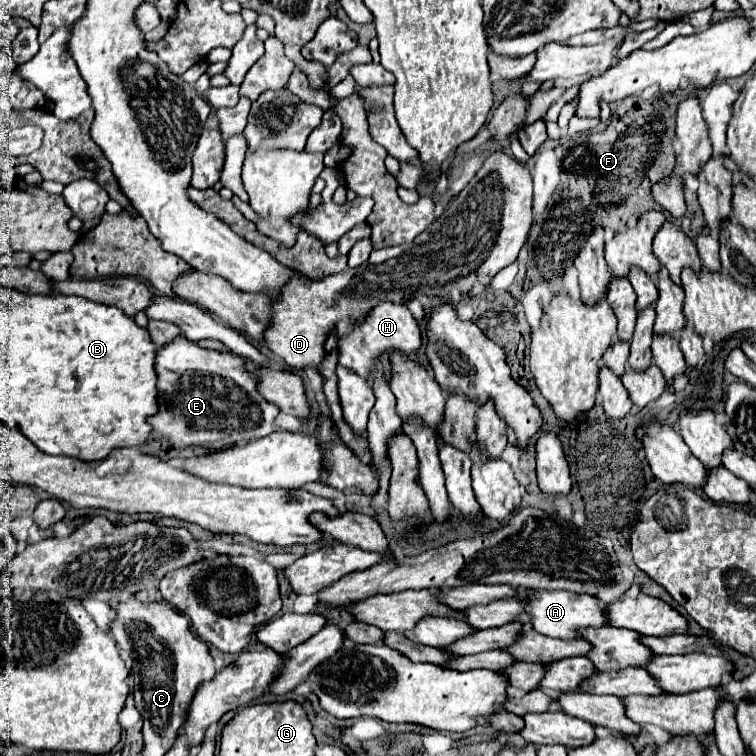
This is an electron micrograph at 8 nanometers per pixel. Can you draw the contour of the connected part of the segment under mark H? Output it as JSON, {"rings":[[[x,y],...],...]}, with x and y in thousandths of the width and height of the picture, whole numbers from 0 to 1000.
{"rings":[[[505,398],[458,448],[450,451],[447,480],[452,485],[460,485],[474,496],[489,501],[495,480],[505,467],[532,464],[534,470],[545,470],[545,467],[553,467],[556,459],[558,459],[558,440],[556,440],[550,422],[540,411],[540,406],[524,403],[516,398]]]}

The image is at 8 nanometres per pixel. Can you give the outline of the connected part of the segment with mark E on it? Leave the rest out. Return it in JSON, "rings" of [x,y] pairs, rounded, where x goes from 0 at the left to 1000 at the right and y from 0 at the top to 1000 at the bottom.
{"rings":[[[235,443],[206,464],[204,488],[209,499],[209,546],[198,549],[196,560],[204,573],[220,578],[228,591],[243,594],[262,589],[288,597],[312,589],[317,570],[339,565],[349,552],[362,554],[368,549],[368,538],[341,520],[339,499],[325,491],[323,475],[310,467],[267,462]]]}

